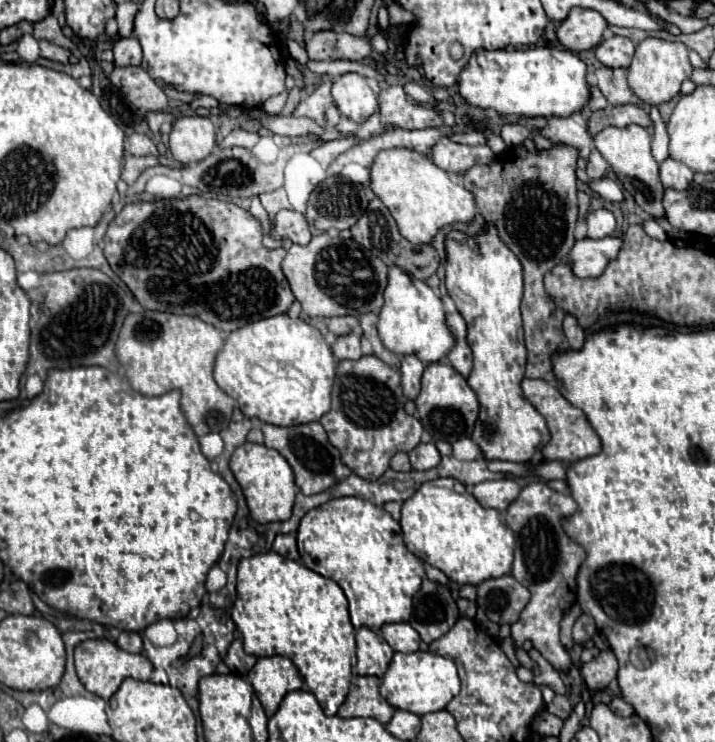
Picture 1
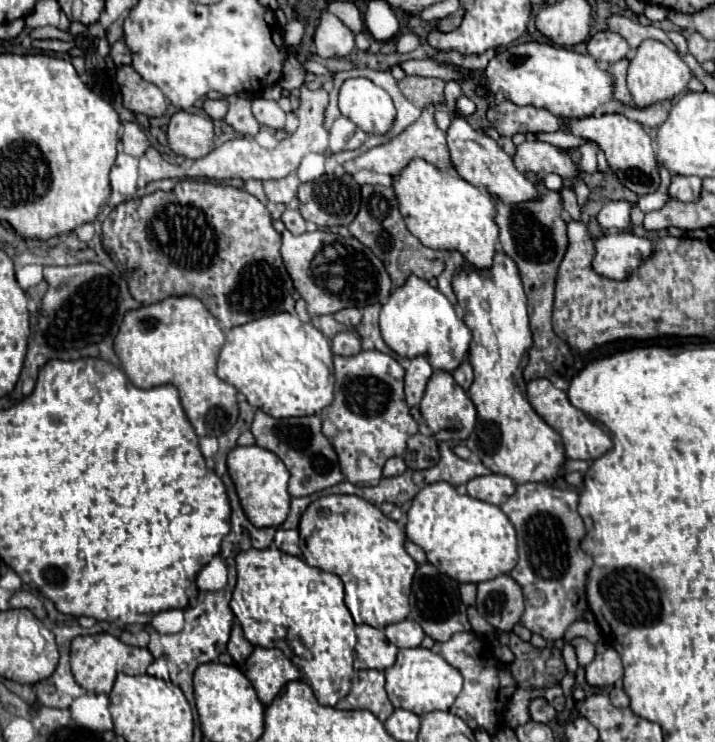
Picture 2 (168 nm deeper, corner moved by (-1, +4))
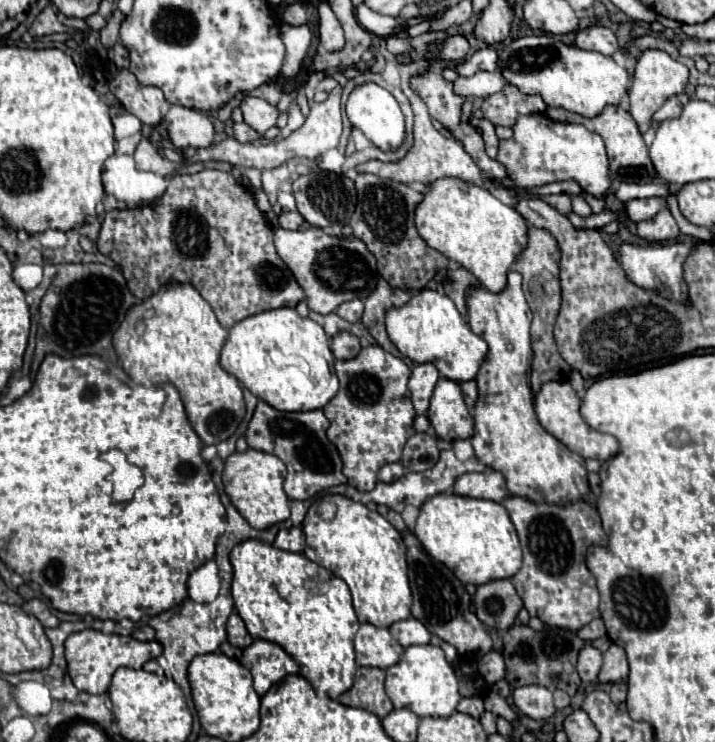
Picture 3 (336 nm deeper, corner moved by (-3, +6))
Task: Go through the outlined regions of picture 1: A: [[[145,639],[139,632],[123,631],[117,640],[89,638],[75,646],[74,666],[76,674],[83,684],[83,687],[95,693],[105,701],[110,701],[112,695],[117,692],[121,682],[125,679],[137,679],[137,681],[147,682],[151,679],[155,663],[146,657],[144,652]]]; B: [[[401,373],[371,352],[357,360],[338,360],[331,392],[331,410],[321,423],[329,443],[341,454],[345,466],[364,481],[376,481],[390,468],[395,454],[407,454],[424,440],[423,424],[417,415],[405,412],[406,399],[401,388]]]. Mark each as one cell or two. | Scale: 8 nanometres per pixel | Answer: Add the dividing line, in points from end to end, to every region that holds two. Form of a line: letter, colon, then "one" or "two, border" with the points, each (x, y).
A: two, border (115, 641), (121, 648), (129, 652), (143, 652)
B: one

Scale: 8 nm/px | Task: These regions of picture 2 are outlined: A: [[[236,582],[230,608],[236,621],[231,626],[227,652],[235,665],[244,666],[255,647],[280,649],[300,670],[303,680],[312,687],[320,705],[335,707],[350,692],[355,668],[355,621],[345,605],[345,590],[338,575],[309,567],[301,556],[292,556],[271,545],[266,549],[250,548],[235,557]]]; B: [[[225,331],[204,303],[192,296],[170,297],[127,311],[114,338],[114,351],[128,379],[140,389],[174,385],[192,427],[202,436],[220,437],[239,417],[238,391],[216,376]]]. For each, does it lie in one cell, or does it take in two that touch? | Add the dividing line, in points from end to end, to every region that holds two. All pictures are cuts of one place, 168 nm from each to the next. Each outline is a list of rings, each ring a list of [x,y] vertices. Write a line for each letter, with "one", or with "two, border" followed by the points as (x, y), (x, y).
A: two, border (236, 621), (242, 629), (243, 636), (254, 647)
B: one

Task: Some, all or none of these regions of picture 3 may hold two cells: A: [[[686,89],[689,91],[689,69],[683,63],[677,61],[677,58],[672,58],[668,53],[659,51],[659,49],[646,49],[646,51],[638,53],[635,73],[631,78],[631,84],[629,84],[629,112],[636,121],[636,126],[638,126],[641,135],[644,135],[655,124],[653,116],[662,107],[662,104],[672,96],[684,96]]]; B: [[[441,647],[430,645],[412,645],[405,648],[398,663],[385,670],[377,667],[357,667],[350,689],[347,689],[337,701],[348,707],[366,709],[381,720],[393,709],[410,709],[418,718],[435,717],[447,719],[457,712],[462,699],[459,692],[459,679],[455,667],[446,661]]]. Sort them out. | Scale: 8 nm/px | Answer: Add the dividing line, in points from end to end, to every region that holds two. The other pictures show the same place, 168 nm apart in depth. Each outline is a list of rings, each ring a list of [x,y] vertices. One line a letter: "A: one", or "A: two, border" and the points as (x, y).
A: one
B: two, border (385, 670), (385, 694), (395, 708)

